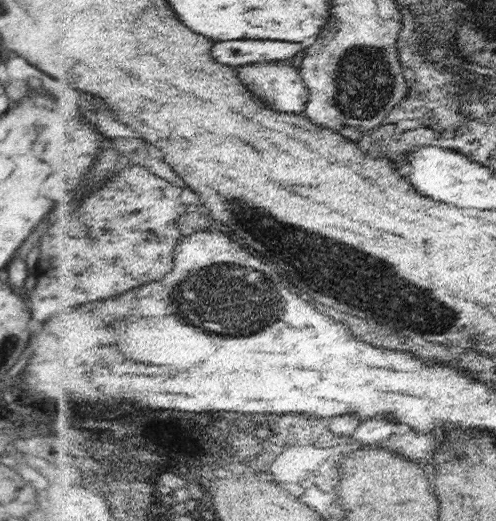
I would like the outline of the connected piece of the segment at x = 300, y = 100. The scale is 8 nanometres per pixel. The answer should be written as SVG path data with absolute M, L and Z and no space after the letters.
M259 63L259 65L245 65L239 69L245 83L249 83L249 89L257 95L261 95L269 107L277 111L287 113L305 113L308 110L308 103L311 98L311 91L308 83L303 81L302 68L297 69L293 63Z

